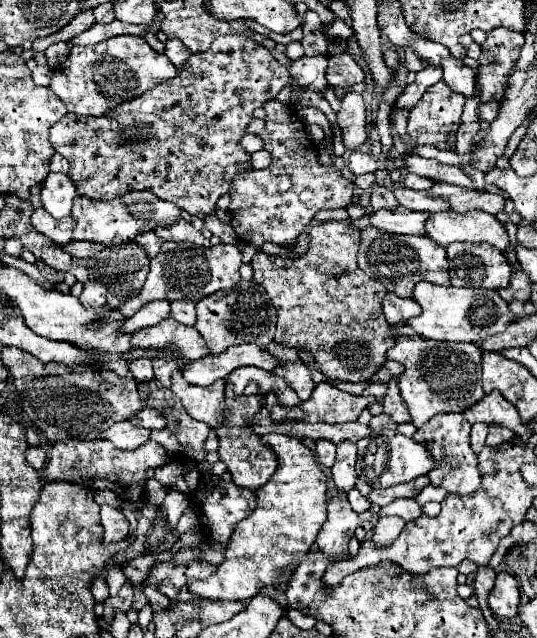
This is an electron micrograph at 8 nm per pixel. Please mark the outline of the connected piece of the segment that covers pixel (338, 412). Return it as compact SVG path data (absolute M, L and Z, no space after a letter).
M318 383L310 399L296 407L282 407L276 393L268 393L264 407L270 411L273 421L306 421L306 423L346 423L356 421L356 417L370 405L370 397L350 395L334 387L332 383Z

